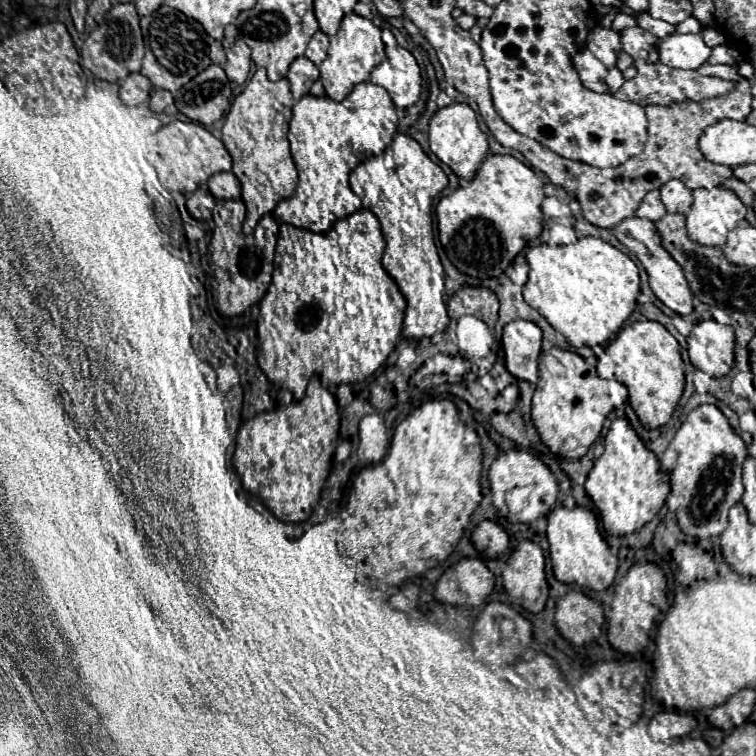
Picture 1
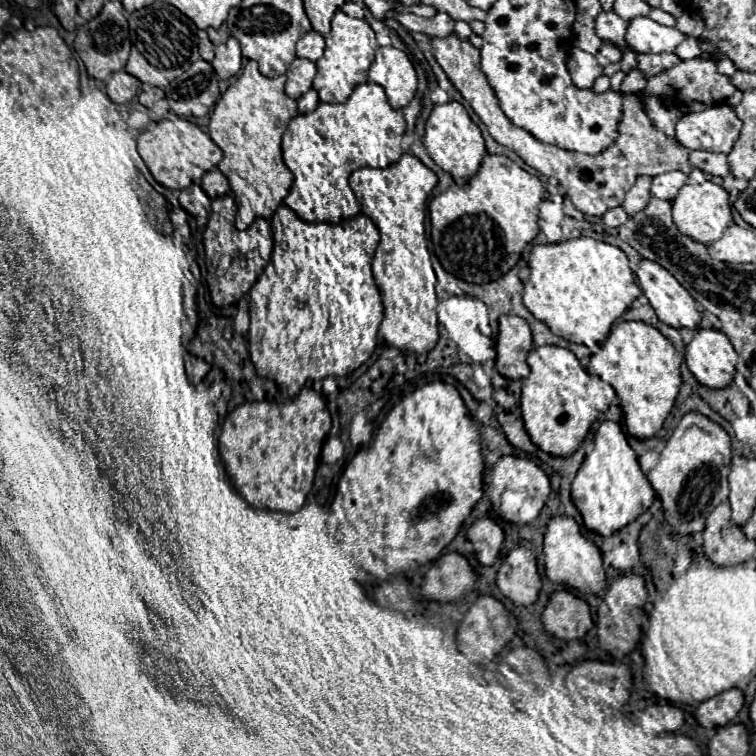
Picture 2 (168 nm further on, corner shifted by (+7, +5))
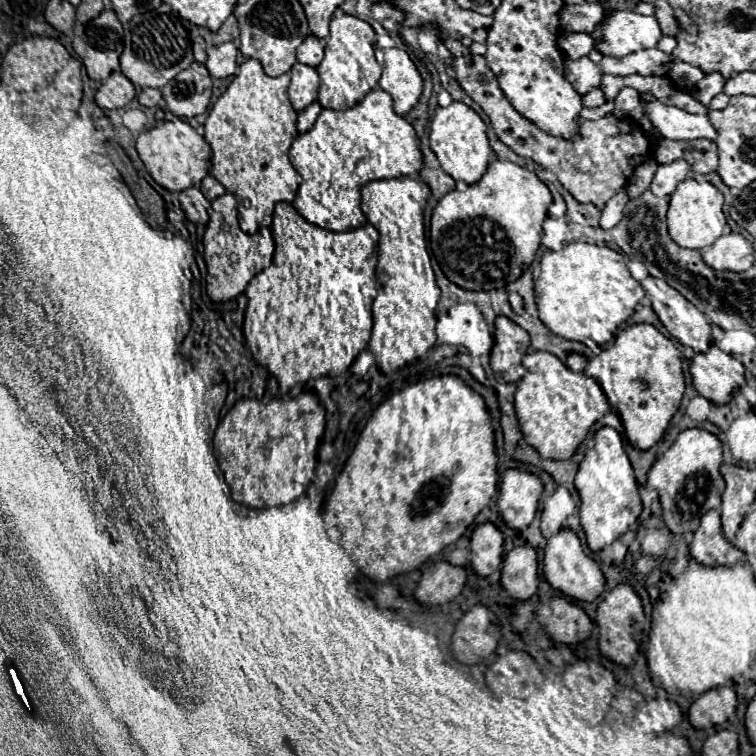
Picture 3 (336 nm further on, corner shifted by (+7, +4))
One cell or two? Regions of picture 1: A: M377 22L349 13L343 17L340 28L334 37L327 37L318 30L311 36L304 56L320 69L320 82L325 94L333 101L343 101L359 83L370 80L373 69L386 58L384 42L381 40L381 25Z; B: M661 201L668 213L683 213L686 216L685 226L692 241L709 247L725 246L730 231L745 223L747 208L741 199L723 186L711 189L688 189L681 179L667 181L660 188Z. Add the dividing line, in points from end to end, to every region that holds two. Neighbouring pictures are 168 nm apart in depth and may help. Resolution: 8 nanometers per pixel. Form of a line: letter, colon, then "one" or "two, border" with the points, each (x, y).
A: two, border (330, 38), (326, 51), (327, 55), (318, 66)
B: two, border (692, 190), (692, 202), (688, 211), (684, 214)

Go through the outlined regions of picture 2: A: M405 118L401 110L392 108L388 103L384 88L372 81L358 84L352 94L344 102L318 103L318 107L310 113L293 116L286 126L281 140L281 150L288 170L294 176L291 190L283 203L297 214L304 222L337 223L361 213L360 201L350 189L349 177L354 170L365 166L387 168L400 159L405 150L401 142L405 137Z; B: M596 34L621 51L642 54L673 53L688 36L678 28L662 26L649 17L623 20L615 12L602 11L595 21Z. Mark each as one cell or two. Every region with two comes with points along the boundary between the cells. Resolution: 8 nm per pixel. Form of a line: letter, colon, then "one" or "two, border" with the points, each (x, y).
A: one
B: two, border (629, 21), (624, 35), (629, 49)

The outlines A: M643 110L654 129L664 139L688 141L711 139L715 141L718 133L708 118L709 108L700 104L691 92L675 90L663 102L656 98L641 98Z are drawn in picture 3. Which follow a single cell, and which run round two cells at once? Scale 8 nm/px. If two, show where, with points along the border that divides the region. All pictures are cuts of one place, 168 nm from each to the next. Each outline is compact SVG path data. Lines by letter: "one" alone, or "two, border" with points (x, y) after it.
A: two, border (664, 100), (688, 112), (706, 114)

